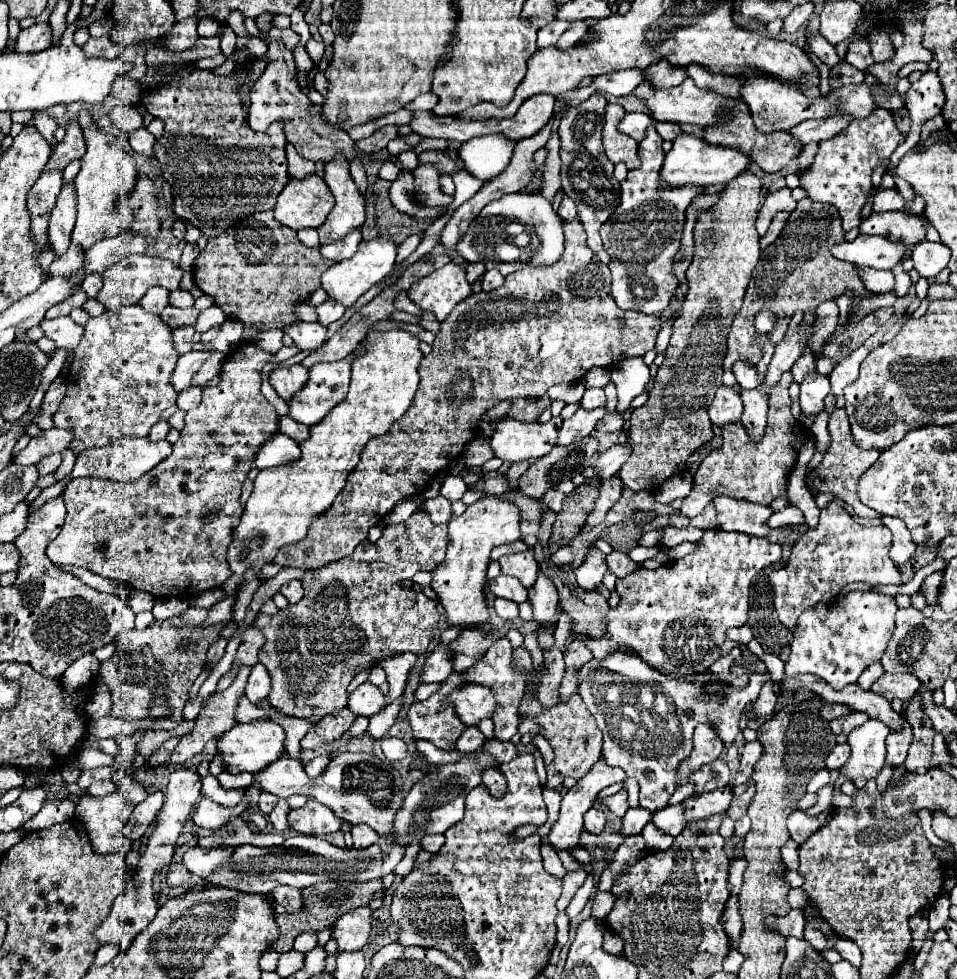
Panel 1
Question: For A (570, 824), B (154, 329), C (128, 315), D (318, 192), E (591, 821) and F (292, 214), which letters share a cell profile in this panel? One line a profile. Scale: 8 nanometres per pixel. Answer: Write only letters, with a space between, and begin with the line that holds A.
A
B C
D F
E

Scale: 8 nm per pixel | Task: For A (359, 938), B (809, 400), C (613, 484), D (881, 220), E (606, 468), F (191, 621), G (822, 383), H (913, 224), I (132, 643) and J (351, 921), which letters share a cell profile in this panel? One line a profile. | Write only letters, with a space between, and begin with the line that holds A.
A J
B G
C
D H
E
F I

